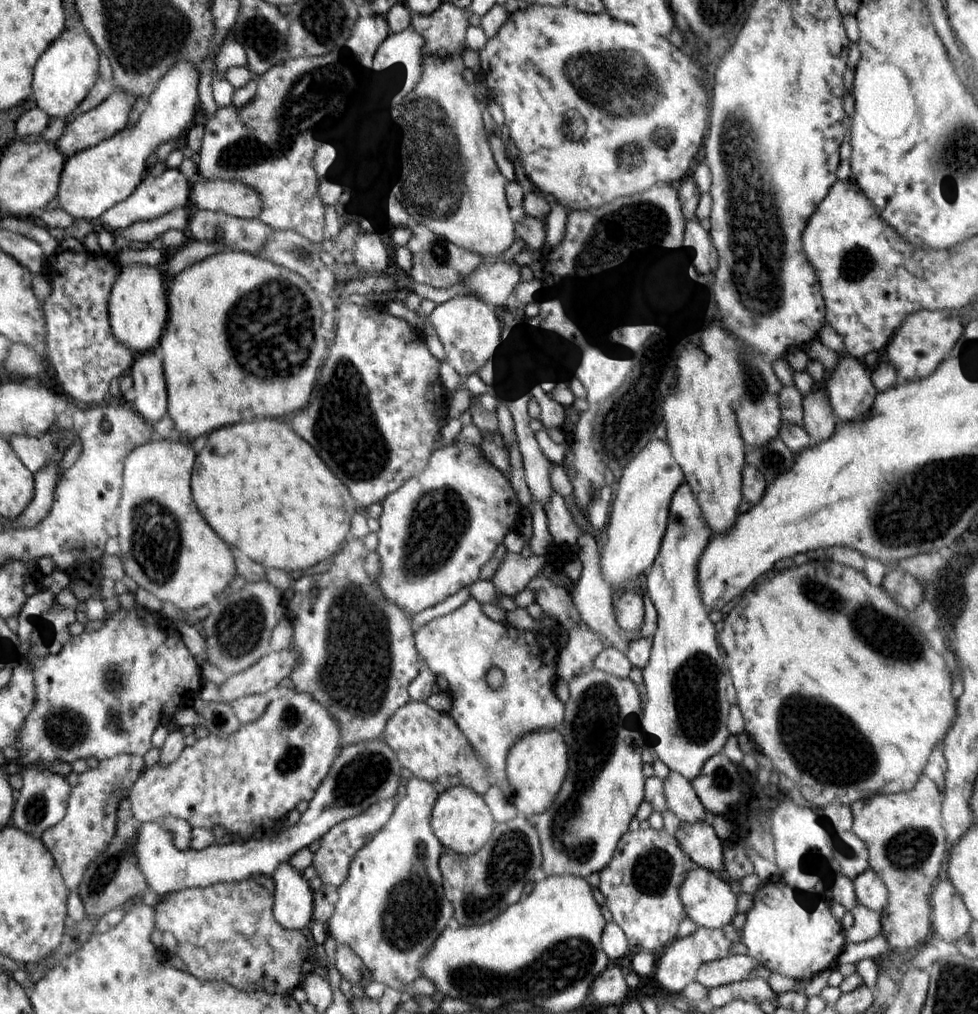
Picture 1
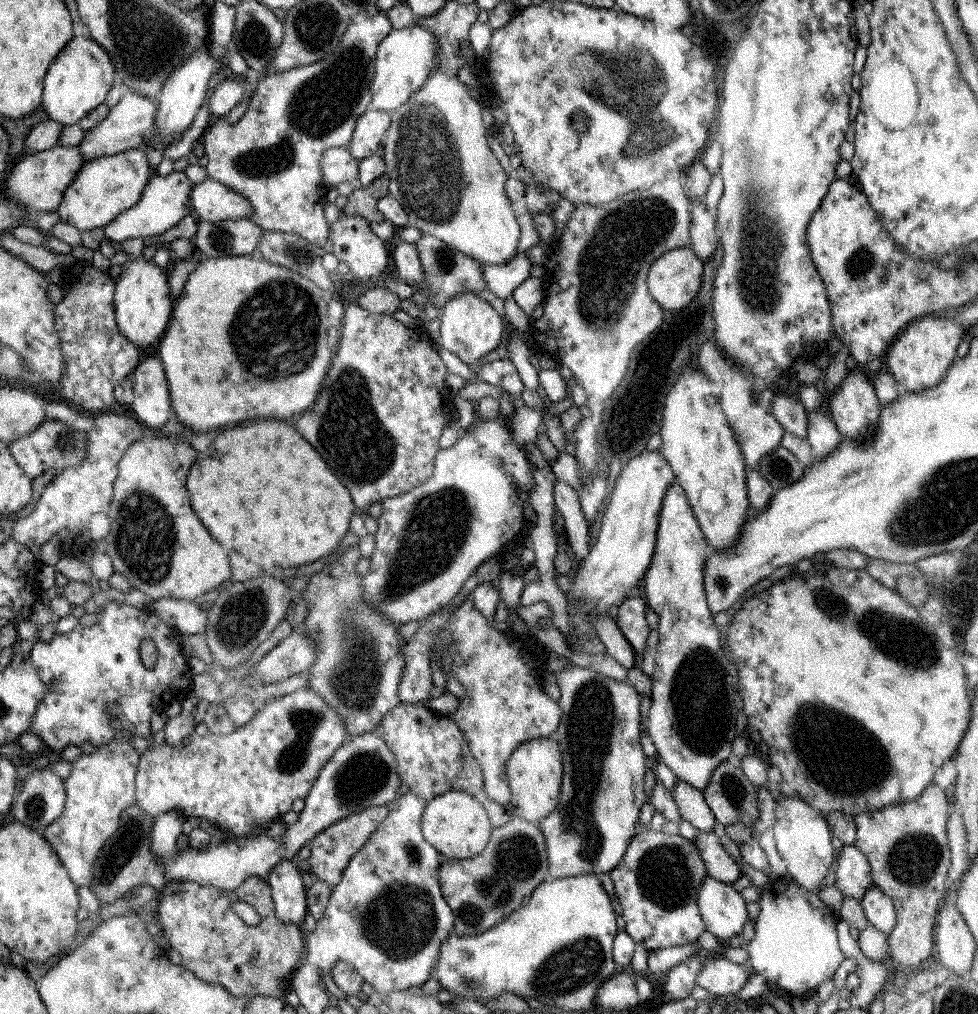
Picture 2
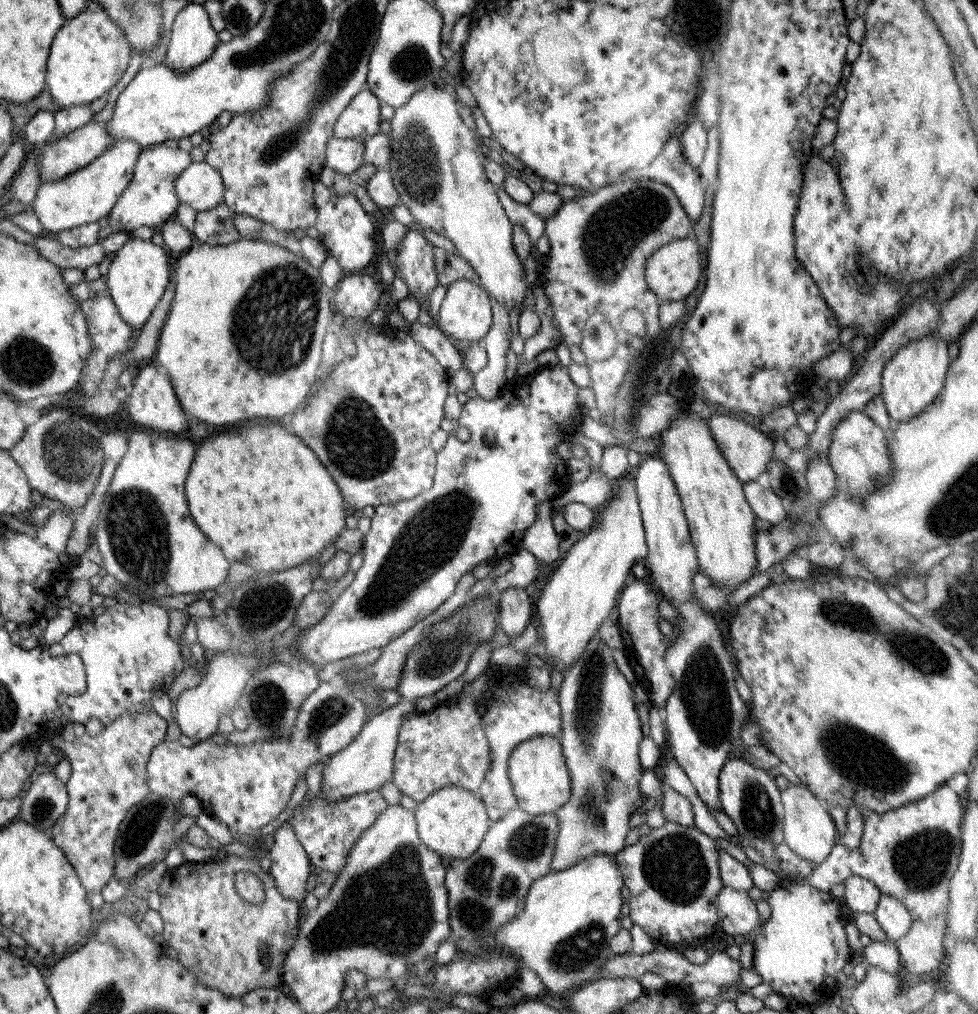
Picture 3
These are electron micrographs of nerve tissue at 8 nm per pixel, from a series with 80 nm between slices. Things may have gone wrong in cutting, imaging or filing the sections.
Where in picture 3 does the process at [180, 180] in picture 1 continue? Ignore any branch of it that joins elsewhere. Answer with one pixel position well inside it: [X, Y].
[150, 199]

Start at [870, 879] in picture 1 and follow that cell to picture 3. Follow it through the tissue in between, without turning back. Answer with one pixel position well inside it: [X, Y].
[895, 920]

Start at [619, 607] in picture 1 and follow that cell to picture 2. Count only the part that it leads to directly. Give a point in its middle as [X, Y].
[631, 618]

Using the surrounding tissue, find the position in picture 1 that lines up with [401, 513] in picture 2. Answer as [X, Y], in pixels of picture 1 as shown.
[400, 509]

